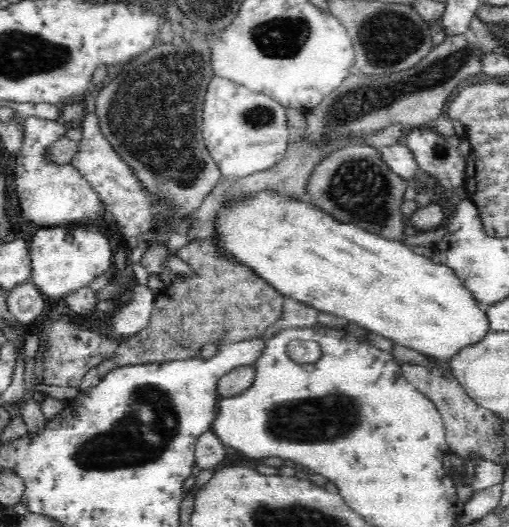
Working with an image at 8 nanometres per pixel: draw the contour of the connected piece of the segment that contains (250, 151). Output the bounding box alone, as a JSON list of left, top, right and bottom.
[202,76,293,183]

